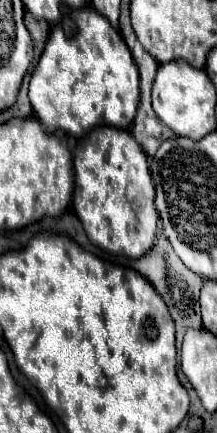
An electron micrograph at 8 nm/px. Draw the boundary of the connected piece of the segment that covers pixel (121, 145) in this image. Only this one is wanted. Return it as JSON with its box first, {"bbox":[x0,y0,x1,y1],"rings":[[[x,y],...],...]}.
{"bbox":[73,128,159,258],"rings":[[[95,128],[73,156],[75,194],[73,208],[89,240],[115,254],[129,258],[145,256],[157,242],[159,214],[155,208],[155,188],[143,148],[127,130]]]}

